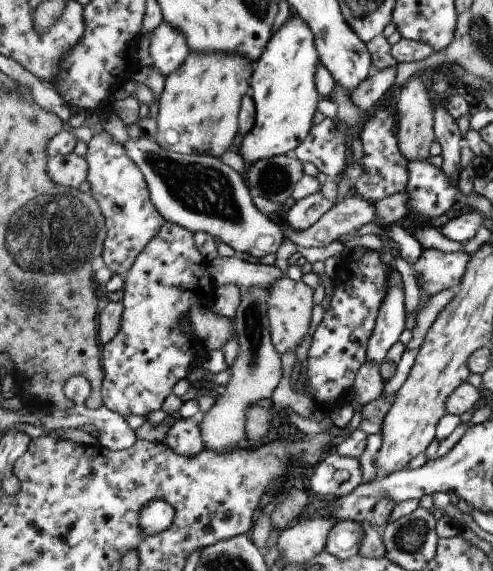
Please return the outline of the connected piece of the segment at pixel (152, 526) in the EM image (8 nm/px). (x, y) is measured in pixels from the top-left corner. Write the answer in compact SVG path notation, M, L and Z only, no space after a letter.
M164 499L150 501L141 510L141 533L146 538L158 536L173 527L176 509Z

